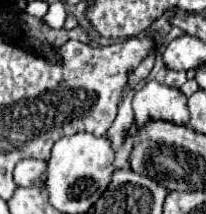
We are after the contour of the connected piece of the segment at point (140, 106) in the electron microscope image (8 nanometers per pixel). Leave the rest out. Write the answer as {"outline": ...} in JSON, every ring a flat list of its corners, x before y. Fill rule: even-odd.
{"outline":[[149,81,145,87,141,87,135,93,133,111,135,111,137,127,143,127,143,123,155,119,189,125,187,97,179,89,161,85,157,81]]}

